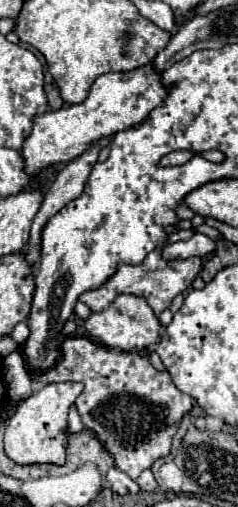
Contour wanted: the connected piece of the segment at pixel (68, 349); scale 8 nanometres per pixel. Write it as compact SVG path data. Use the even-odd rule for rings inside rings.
M68 337L62 343L62 357L58 359L58 363L42 375L32 375L32 379L42 383L80 381L84 385L84 391L82 395L78 395L76 405L84 421L84 427L96 433L96 437L112 453L116 467L132 479L138 479L138 475L144 469L148 469L158 457L166 457L170 453L170 443L178 429L178 421L182 419L182 415L186 415L192 409L192 399L174 385L168 371L162 371L162 373L156 371L146 355L112 349L112 347L94 343L86 337Z

